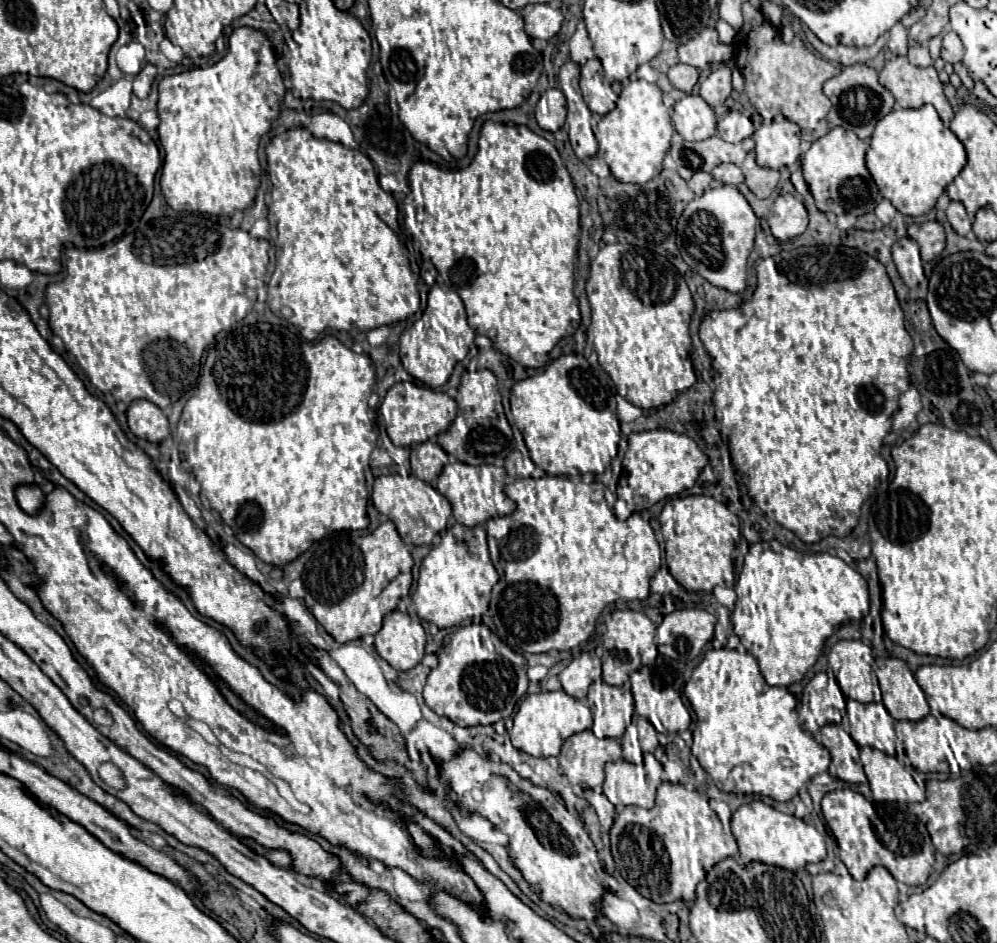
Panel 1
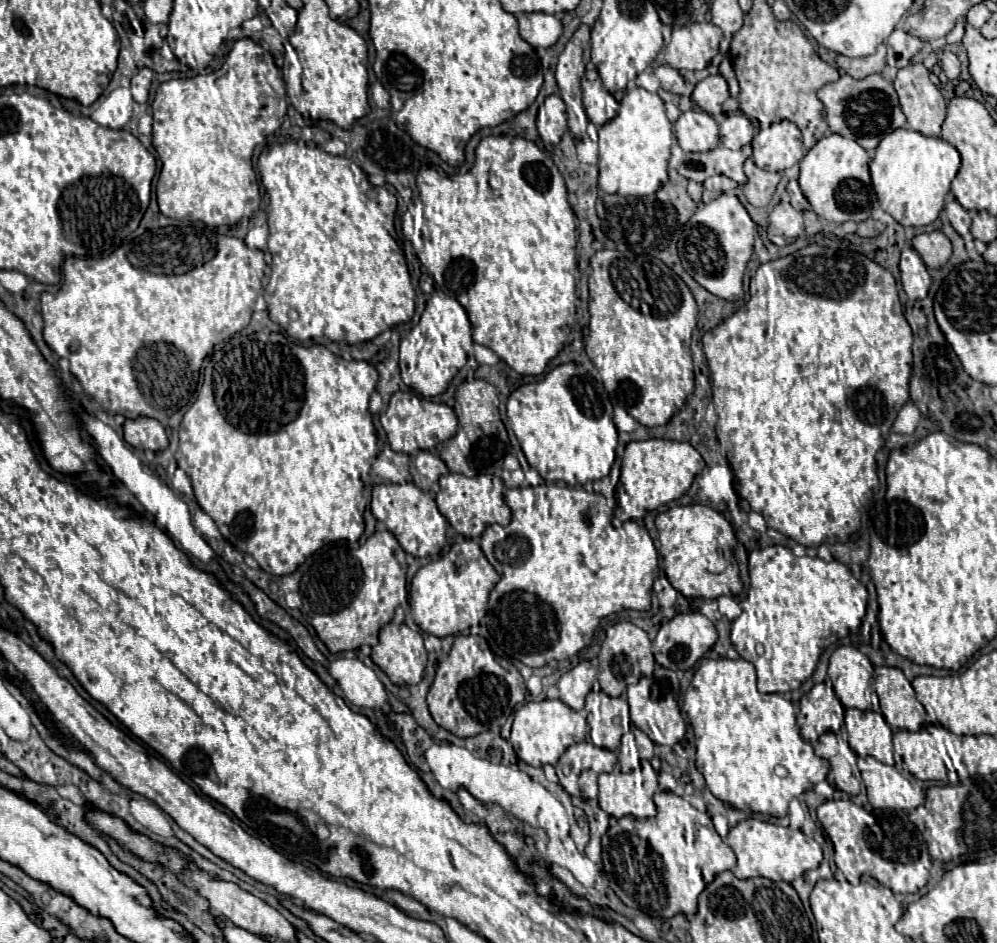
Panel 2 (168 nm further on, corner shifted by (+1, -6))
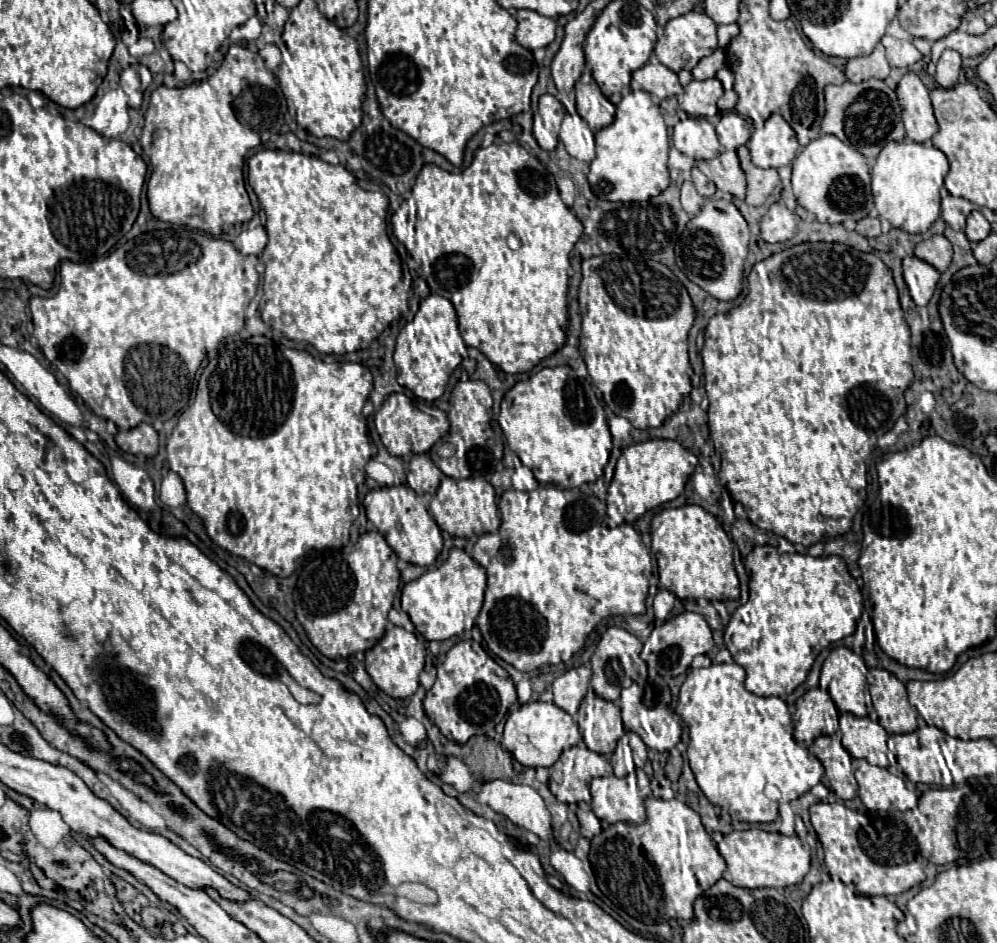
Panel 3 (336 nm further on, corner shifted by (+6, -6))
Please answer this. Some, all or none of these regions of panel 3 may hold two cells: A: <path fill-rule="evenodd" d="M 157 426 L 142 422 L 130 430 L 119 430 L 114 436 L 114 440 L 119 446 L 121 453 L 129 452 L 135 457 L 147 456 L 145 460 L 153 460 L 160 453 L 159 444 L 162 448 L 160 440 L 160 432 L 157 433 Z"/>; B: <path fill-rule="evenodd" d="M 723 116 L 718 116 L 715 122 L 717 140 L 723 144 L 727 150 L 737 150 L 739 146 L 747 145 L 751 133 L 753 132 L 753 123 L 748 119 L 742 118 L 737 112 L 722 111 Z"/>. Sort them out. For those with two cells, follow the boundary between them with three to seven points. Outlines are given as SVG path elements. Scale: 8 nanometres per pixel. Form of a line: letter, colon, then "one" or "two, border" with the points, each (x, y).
A: one
B: one

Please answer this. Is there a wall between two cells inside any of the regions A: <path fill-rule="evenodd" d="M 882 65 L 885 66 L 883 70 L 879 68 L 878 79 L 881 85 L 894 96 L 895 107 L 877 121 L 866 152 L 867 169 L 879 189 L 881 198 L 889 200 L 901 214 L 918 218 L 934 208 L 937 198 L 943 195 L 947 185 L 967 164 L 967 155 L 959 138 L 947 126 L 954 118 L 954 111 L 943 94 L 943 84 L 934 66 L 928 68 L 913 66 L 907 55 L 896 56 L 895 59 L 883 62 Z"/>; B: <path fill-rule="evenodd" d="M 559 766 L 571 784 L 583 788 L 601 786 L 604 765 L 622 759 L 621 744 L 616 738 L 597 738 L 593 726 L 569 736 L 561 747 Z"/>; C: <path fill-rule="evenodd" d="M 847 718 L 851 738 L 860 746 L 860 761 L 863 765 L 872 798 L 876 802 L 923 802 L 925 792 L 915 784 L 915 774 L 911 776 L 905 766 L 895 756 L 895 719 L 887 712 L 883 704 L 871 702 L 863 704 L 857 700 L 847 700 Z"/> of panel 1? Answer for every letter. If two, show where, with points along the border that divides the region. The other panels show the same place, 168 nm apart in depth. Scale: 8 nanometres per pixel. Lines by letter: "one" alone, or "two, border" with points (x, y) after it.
A: two, border (895, 106), (918, 107), (923, 103), (930, 103), (938, 116), (947, 124)
B: one
C: two, border (860, 747), (868, 745), (885, 751), (892, 756)

